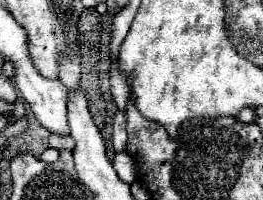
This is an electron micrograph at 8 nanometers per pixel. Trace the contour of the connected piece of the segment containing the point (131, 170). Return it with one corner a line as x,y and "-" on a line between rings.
116,153
116,165
114,165
118,177
124,181
124,183
134,183
138,177
136,177
136,163
132,157
128,157
126,153

